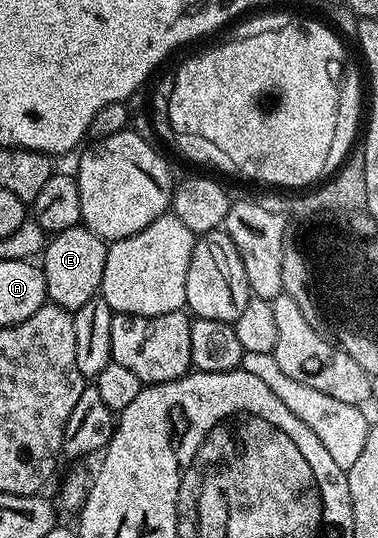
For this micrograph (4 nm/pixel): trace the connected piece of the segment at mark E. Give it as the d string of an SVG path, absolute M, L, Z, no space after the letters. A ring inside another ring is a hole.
M83 226L55 233L45 243L42 253L48 300L69 310L86 306L86 302L97 296L102 286L102 270L106 270L107 253L108 244L105 240Z

